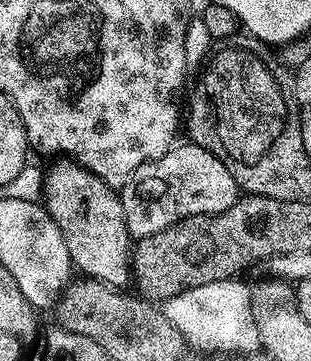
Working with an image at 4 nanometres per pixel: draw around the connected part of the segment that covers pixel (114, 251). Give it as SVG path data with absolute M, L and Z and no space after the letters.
M75 162L64 164L66 165L44 173L43 204L62 231L63 240L67 244L67 250L70 251L72 267L90 280L98 280L112 289L124 289L124 284L128 280L130 283L131 280L131 237L120 195L79 164Z

